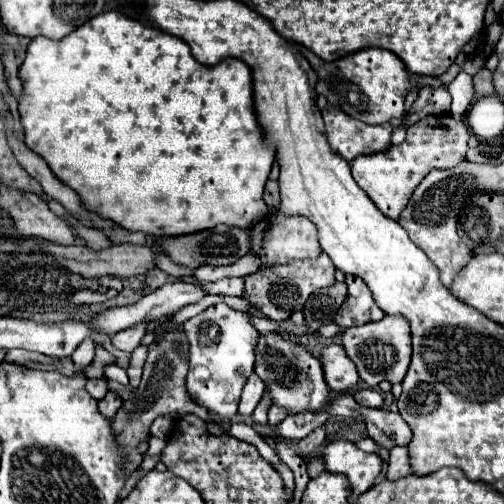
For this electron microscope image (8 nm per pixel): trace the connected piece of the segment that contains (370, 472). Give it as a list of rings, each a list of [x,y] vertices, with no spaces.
[[[334,440],[324,448],[326,470],[334,474],[346,474],[354,496],[372,488],[382,470],[382,458],[378,454],[362,452],[350,440]]]

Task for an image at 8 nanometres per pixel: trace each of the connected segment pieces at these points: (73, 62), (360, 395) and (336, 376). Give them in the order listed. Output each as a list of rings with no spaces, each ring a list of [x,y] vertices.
[[[110,10],[110,12],[102,12],[100,16],[94,16],[92,20],[88,20],[88,24],[82,24],[80,28],[76,28],[76,32],[72,32],[64,40],[56,42],[46,36],[36,36],[26,50],[26,58],[20,66],[18,76],[24,86],[18,110],[20,110],[22,126],[26,132],[26,146],[34,150],[36,154],[40,154],[50,166],[50,170],[66,186],[70,186],[72,190],[80,194],[86,208],[98,212],[104,218],[114,220],[118,226],[130,232],[138,230],[138,232],[152,234],[152,236],[180,236],[180,234],[208,230],[218,224],[250,228],[268,214],[268,206],[262,200],[262,194],[264,194],[264,184],[274,164],[276,148],[266,140],[262,126],[258,124],[258,114],[254,108],[252,70],[242,60],[230,58],[230,64],[220,62],[216,66],[204,66],[192,56],[184,40],[180,38],[176,40],[176,36],[170,36],[158,28],[146,26],[140,20],[126,16],[118,10]]]
[[[366,388],[366,390],[356,390],[354,392],[354,398],[360,406],[366,406],[366,408],[382,408],[384,404],[384,398],[378,390],[372,390],[372,388]]]
[[[330,344],[322,350],[320,356],[322,368],[324,368],[324,376],[328,386],[334,392],[352,392],[358,388],[360,376],[356,372],[356,366],[352,364],[352,360],[348,360],[344,348],[340,344]]]

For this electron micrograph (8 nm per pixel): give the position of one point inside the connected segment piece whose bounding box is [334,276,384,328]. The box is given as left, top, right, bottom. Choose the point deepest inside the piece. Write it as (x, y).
(360, 307)

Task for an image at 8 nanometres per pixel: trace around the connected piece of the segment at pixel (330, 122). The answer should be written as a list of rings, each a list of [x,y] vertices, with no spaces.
[[[328,106],[322,110],[326,138],[330,148],[340,154],[344,160],[352,160],[356,156],[384,152],[392,146],[392,124],[362,124],[360,120],[348,116],[340,108]]]

